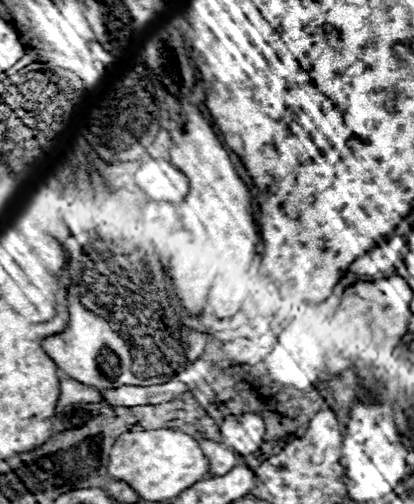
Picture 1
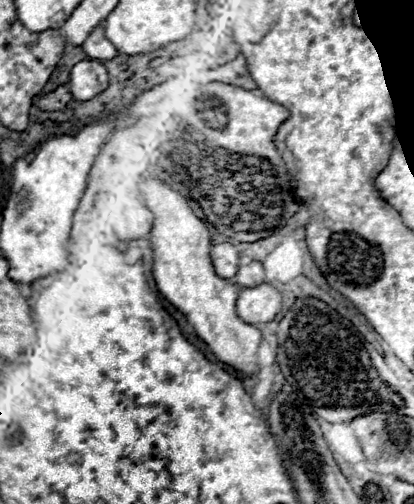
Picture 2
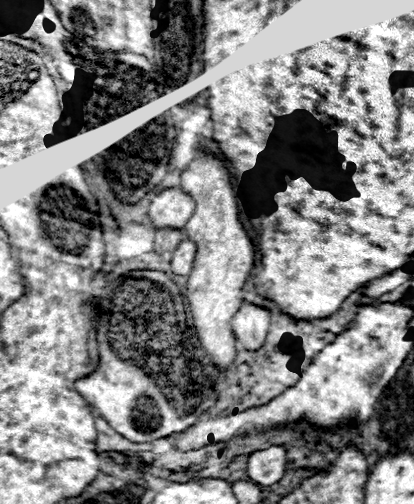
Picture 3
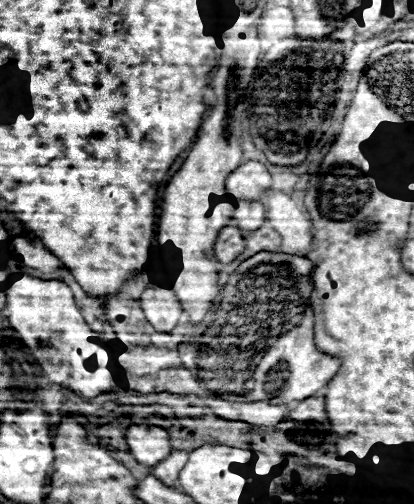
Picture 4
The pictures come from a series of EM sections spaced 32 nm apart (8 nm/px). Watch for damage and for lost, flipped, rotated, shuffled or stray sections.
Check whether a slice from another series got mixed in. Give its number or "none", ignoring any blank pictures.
none

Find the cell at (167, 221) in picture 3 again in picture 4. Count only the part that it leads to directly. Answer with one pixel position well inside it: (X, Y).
(251, 181)

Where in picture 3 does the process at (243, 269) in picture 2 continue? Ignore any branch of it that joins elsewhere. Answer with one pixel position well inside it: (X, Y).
(168, 241)

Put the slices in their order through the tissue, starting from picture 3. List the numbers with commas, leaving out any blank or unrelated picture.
3, 2, 1, 4

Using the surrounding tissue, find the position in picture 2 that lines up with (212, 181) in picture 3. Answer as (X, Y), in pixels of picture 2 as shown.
(227, 339)

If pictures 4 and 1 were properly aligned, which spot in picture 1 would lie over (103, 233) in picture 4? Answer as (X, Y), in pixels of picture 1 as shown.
(312, 233)

